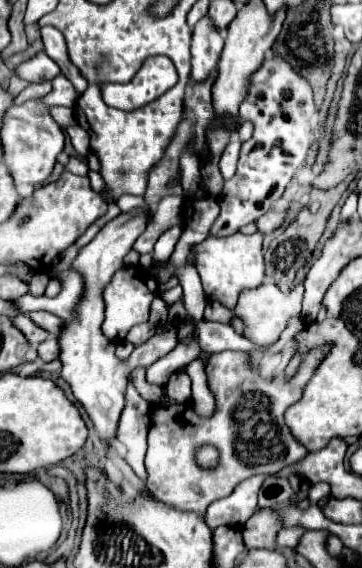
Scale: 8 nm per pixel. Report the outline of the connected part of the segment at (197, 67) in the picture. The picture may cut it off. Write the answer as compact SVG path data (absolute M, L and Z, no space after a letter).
M208 16L194 26L192 34L192 82L204 82L218 66L224 36L212 28Z

